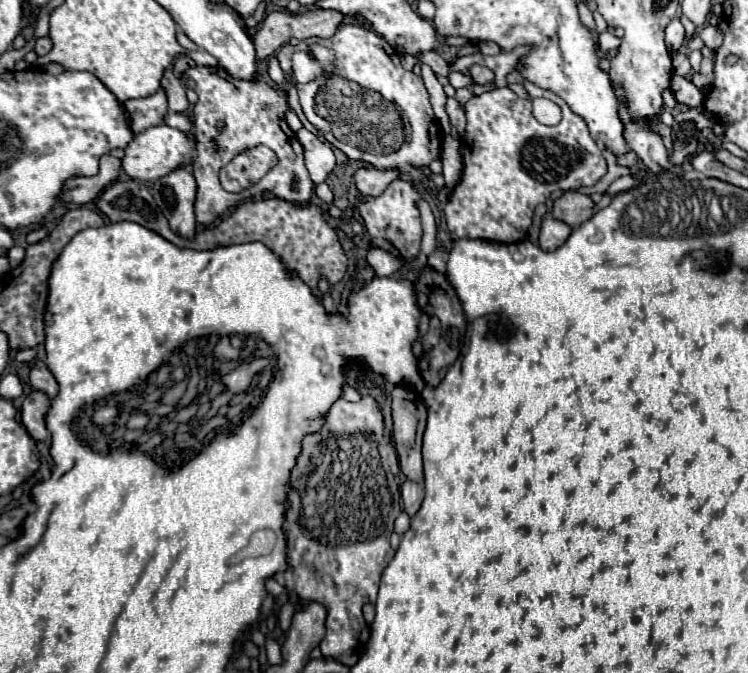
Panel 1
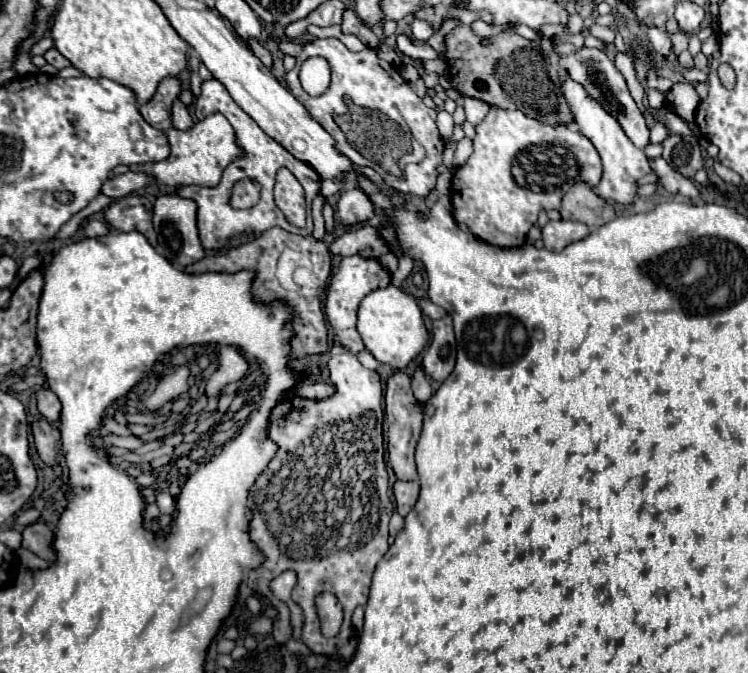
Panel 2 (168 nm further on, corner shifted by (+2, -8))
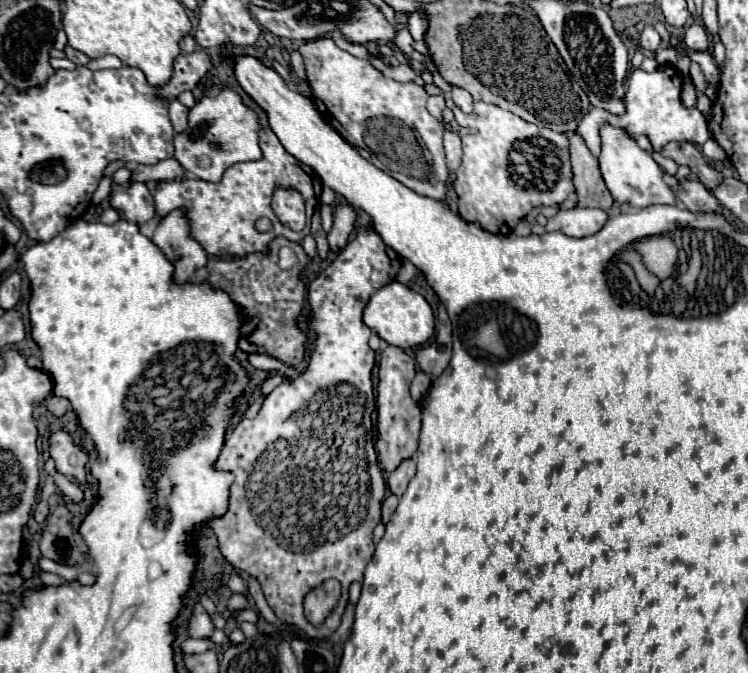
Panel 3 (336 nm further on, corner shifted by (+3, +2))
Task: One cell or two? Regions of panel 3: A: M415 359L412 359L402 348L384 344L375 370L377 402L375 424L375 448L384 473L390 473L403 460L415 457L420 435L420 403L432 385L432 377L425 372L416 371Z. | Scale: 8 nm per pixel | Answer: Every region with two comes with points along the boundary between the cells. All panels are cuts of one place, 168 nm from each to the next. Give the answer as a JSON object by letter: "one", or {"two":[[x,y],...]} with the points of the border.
{"A":{"two":[[417,373],[410,381],[408,389],[409,394],[419,404]]}}

